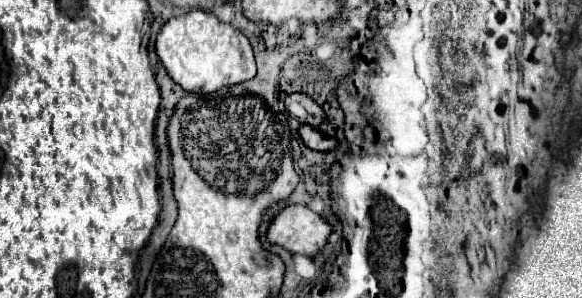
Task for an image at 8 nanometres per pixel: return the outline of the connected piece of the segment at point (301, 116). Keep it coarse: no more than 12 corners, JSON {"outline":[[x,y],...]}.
{"outline":[[304,93],[286,97],[286,113],[320,127],[324,109]]}

